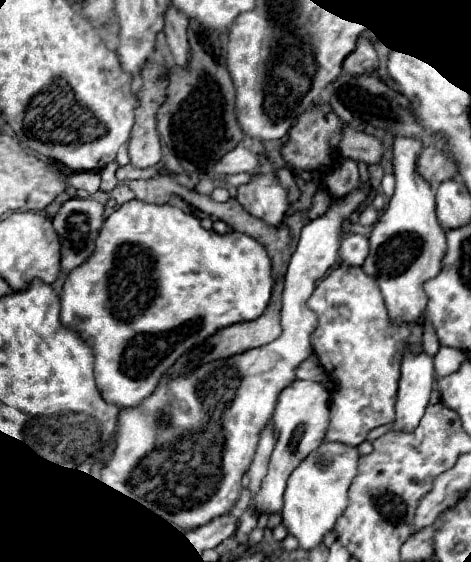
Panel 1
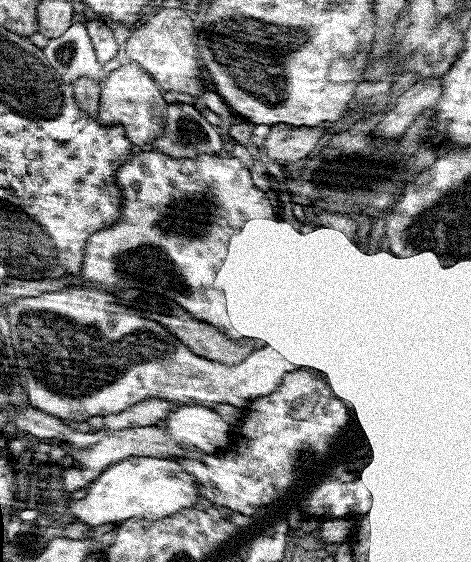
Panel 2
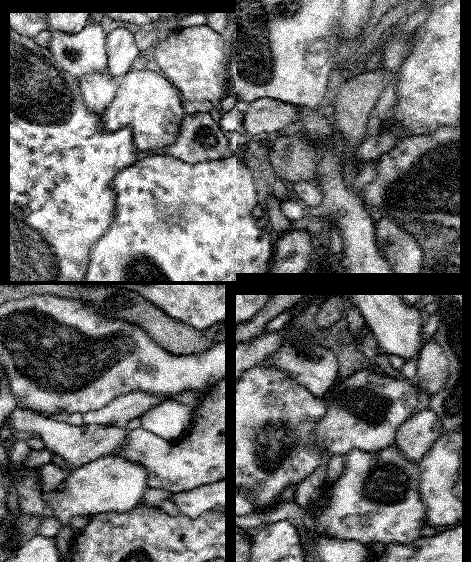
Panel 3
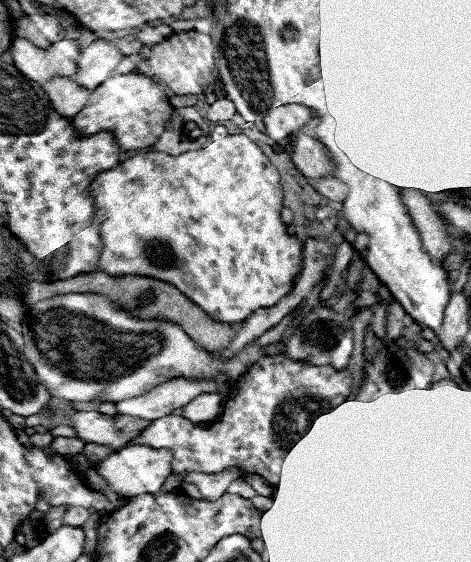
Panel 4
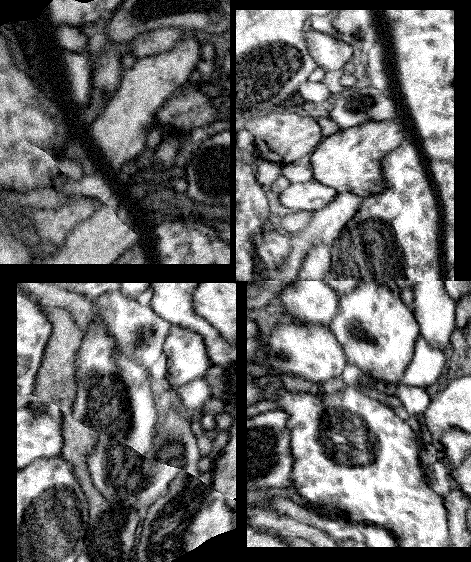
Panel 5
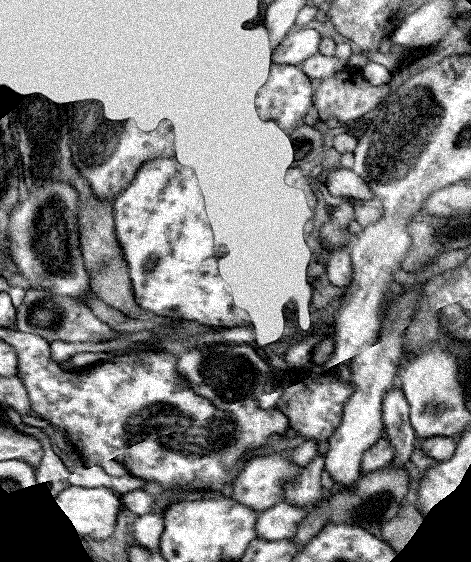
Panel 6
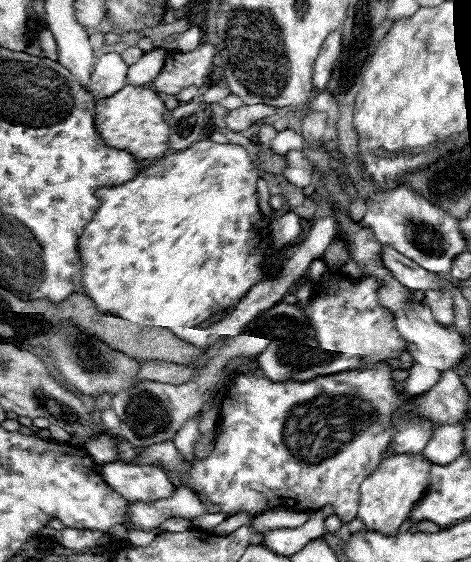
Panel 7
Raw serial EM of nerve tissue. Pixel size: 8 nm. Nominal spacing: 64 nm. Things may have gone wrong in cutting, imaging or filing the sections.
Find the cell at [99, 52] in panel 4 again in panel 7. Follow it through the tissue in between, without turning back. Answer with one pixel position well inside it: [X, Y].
[109, 77]

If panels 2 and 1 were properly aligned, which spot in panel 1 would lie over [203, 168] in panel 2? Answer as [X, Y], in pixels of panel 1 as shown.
[109, 241]

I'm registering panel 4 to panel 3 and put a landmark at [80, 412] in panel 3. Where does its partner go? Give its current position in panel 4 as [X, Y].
[111, 401]

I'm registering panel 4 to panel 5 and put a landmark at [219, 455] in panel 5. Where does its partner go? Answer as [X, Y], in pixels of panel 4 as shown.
[7, 425]

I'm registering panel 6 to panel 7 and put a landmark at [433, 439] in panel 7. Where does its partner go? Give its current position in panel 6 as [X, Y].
[268, 514]

